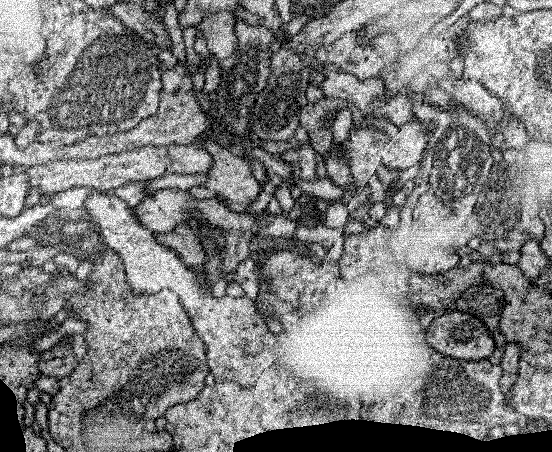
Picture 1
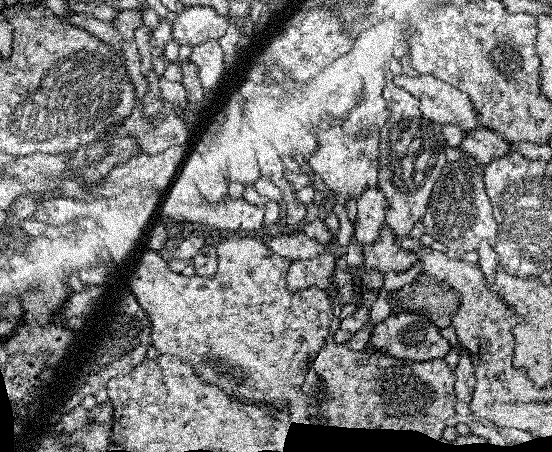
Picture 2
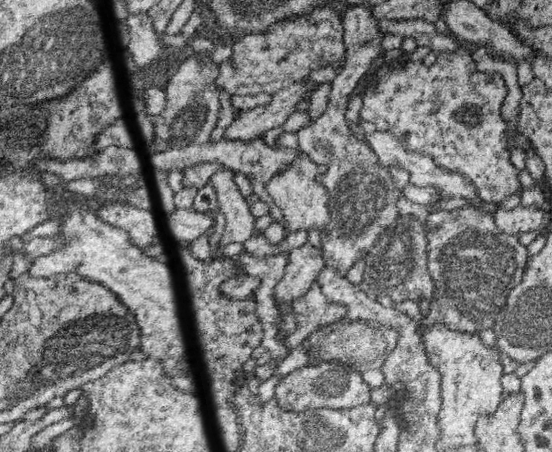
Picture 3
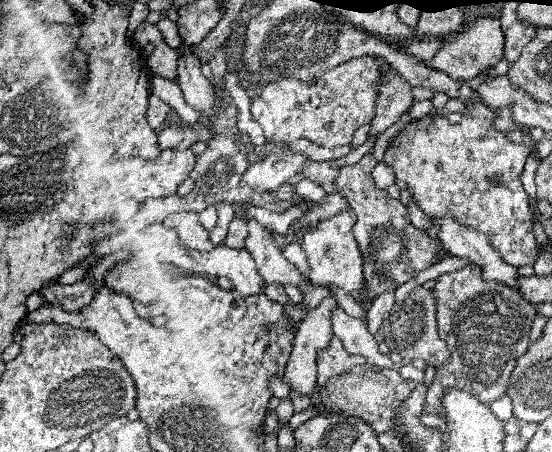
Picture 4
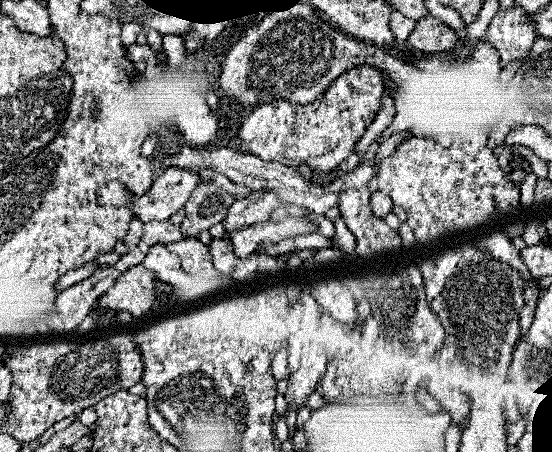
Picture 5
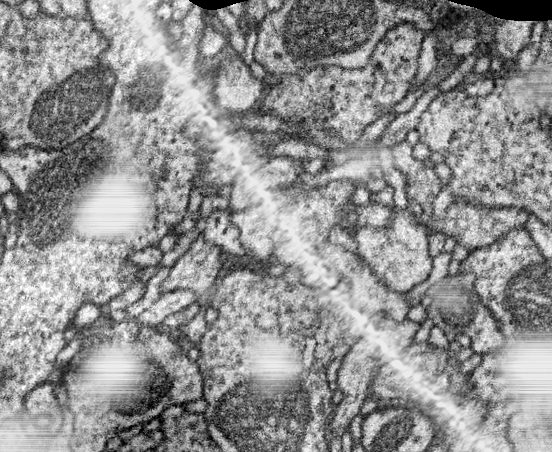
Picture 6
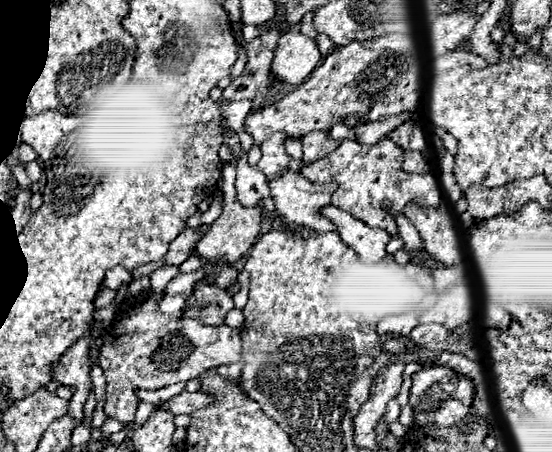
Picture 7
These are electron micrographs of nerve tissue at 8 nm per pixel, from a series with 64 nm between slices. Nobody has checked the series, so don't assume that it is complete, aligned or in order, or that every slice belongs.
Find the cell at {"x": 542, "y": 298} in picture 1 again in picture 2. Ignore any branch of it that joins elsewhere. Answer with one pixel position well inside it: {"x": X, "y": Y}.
{"x": 505, "y": 396}

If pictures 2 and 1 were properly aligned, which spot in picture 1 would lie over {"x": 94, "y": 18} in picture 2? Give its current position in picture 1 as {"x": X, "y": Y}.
{"x": 118, "y": 2}

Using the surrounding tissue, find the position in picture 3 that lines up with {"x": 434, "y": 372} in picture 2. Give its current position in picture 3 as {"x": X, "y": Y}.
{"x": 354, "y": 419}

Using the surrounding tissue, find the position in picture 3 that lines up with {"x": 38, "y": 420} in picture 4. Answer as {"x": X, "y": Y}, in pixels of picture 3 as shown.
{"x": 35, "y": 369}

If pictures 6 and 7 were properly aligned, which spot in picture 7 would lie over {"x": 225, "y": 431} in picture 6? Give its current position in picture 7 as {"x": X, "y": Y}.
{"x": 264, "y": 393}

